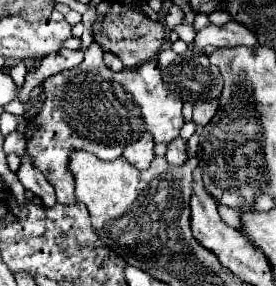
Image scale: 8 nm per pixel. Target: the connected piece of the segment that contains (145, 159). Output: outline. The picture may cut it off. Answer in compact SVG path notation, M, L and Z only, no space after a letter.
M143 134L137 142L133 142L131 146L125 148L123 158L125 158L129 164L133 164L135 168L145 170L145 168L151 164L151 160L155 158L153 144L155 144L155 142L153 142L151 134Z

